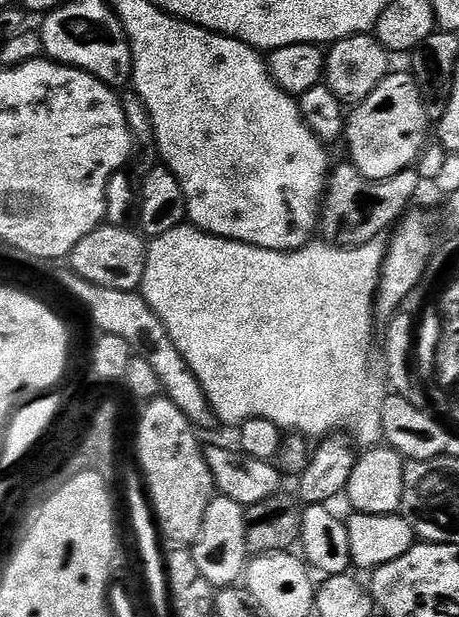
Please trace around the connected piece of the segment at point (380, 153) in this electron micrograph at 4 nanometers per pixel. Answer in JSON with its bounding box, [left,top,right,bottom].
[344,74,428,179]

